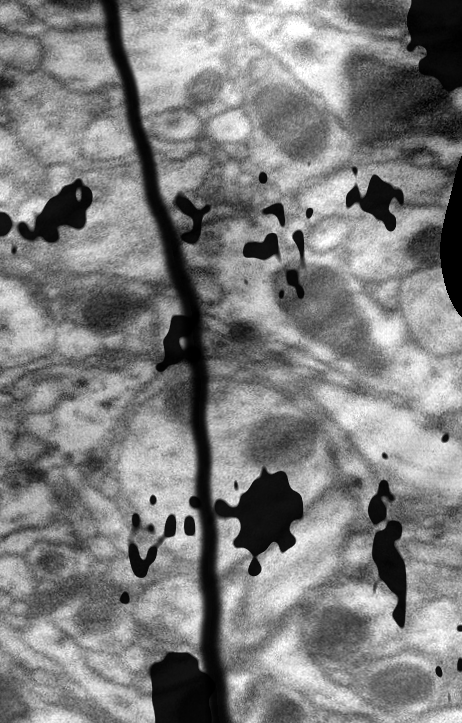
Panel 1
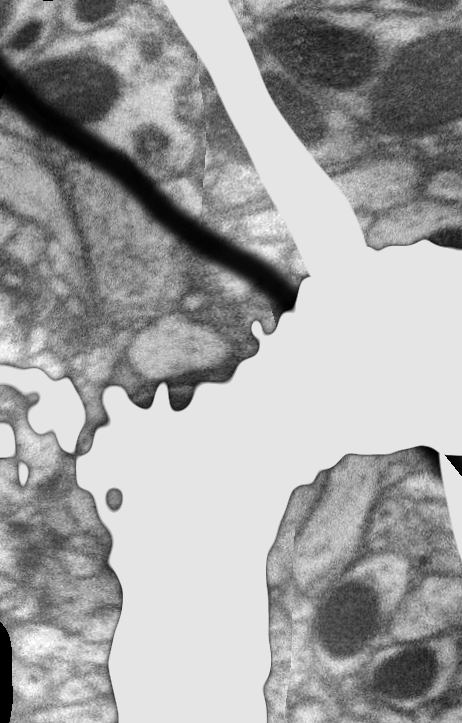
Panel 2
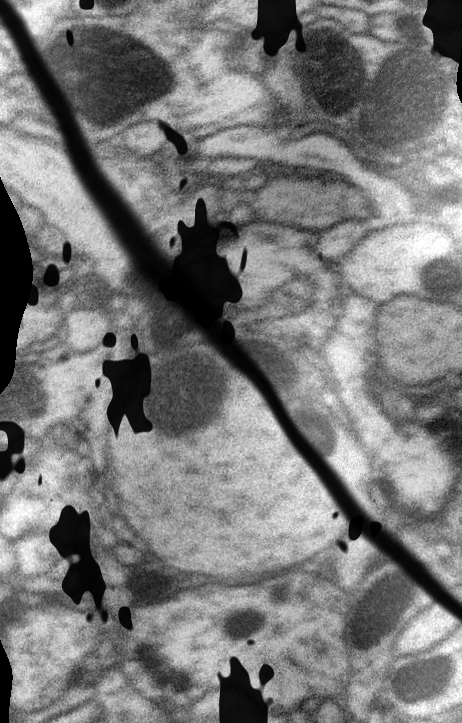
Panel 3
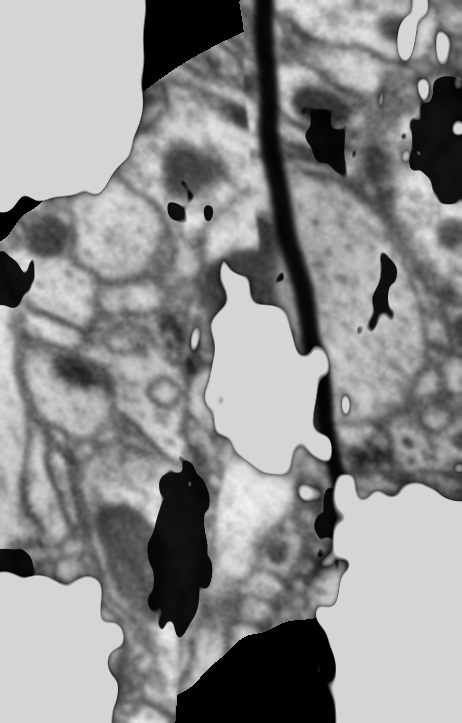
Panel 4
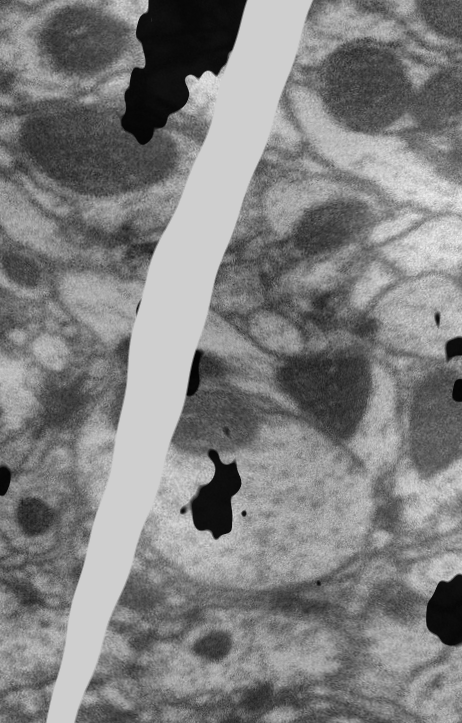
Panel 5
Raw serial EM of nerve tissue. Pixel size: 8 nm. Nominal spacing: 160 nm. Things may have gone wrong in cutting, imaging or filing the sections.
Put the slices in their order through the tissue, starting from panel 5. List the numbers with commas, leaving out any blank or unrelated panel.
5, 4, 3, 2, 1

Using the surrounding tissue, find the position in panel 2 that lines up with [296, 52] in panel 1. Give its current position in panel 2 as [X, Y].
[294, 47]

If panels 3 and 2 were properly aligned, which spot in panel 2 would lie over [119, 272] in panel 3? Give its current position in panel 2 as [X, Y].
[78, 322]

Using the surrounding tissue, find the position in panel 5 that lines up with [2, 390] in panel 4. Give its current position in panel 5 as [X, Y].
[370, 154]

